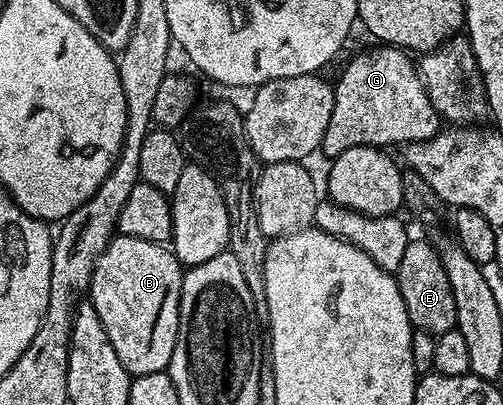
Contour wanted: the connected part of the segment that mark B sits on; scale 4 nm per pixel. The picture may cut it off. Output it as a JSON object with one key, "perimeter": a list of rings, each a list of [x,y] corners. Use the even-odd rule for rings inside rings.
{"perimeter":[[[116,233],[105,252],[101,252],[93,268],[89,301],[93,304],[101,324],[105,324],[105,336],[109,336],[109,344],[113,344],[117,360],[125,364],[128,374],[152,374],[164,372],[170,367],[179,331],[179,297],[184,273],[184,267],[174,253],[158,242]]]}

